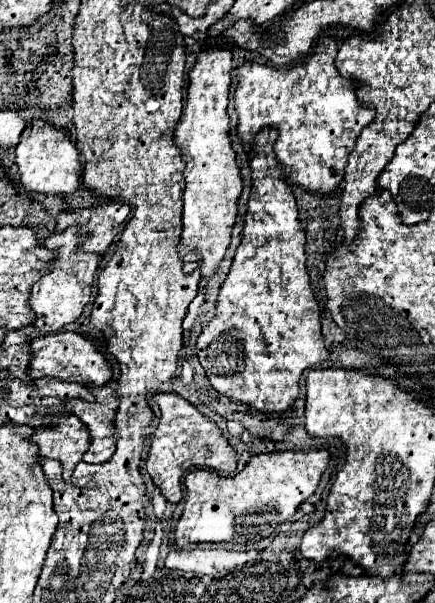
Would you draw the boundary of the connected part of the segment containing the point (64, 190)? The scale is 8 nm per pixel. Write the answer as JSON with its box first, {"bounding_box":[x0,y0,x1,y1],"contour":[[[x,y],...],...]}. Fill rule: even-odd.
{"bounding_box":[16,119,80,197],"contour":[[[44,119],[30,123],[30,127],[22,131],[20,143],[16,145],[16,165],[20,181],[26,187],[26,191],[66,197],[78,189],[78,175],[76,175],[76,169],[80,167],[78,149],[72,145],[66,133],[58,131],[58,127]]]}

